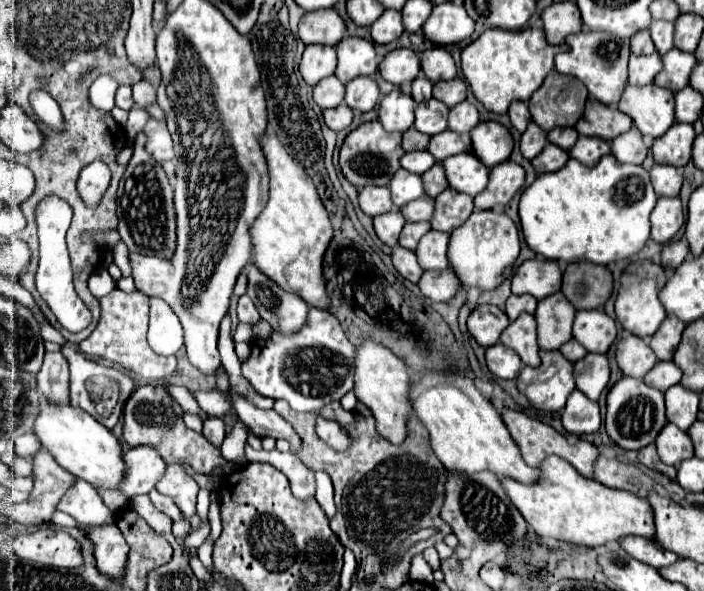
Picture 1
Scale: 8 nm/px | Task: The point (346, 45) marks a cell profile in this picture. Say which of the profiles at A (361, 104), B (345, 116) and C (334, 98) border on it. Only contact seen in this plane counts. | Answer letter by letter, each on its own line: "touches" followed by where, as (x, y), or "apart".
A: touches (359, 76)
B: apart
C: touches (338, 79)

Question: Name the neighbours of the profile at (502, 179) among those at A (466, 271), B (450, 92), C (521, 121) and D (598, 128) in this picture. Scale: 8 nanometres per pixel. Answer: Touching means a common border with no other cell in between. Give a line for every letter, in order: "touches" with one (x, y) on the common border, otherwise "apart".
A: touches (488, 209)
B: apart
C: apart
D: apart

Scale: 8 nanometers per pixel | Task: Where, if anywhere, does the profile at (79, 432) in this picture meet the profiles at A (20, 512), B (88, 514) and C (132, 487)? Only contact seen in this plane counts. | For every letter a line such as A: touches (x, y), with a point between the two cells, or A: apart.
A: touches (58, 463)
B: touches (87, 482)
C: touches (125, 472)

